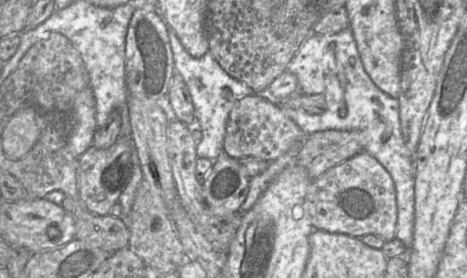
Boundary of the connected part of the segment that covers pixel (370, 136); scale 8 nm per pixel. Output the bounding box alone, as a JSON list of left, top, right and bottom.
[277,28,415,261]

